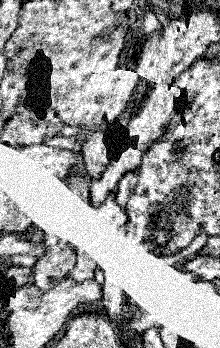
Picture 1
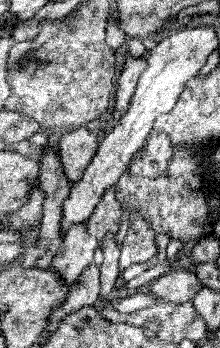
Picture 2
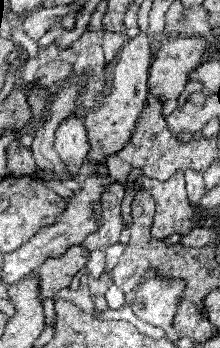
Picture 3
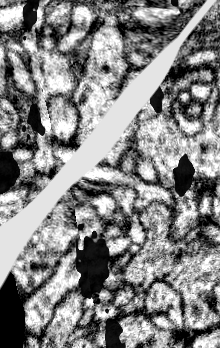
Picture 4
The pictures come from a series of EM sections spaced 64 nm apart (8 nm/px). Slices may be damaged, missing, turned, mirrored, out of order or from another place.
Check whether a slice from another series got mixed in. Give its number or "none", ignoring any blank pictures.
none

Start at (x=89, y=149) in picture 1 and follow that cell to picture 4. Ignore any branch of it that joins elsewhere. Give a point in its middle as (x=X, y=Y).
(x=62, y=116)

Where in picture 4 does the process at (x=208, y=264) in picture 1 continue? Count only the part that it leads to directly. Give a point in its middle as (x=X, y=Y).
(x=160, y=299)

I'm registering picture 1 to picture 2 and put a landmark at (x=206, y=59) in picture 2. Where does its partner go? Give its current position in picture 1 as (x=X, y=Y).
(x=202, y=55)

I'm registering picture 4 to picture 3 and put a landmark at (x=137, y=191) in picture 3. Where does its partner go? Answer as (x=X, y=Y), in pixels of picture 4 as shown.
(x=151, y=196)

